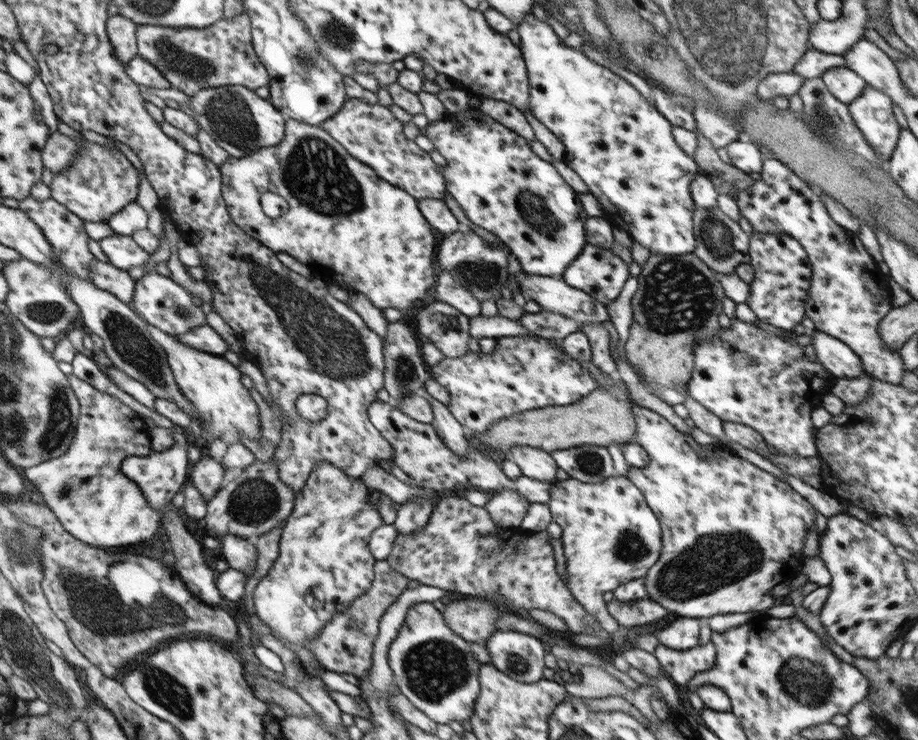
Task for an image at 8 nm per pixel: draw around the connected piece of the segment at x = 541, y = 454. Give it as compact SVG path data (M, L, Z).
M513 446L507 453L519 467L524 476L538 482L554 482L558 465L551 453L531 446Z

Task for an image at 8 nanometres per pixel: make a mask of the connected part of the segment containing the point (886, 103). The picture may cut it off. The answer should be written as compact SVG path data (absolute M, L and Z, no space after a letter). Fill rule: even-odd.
M867 85L864 93L848 104L849 113L864 139L884 162L892 157L901 131L892 103L880 89Z

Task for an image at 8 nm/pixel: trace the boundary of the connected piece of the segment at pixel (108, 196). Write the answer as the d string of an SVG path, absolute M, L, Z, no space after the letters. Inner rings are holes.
M81 140L76 160L61 173L56 173L49 186L51 197L88 222L108 221L114 214L136 201L139 177L137 169L116 148Z

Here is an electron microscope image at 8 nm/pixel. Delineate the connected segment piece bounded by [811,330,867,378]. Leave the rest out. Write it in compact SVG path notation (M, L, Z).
M812 330L811 338L817 360L836 378L860 378L867 374L860 357L835 336Z

